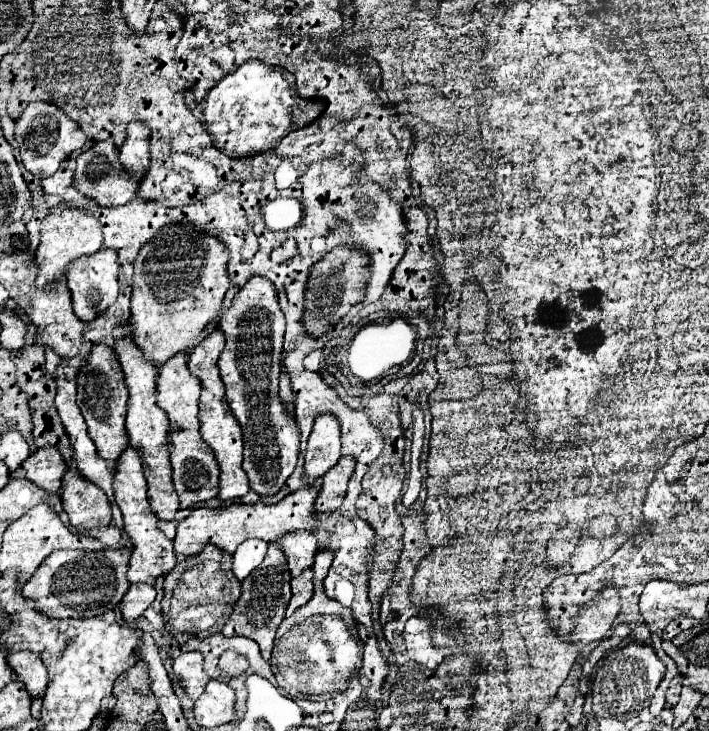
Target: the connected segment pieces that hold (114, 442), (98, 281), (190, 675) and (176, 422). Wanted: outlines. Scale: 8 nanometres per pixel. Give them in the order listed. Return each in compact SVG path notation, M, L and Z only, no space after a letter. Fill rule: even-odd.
M104 344L94 346L88 360L82 362L82 368L78 374L78 406L88 424L88 434L96 444L98 456L112 464L116 464L120 454L128 448L128 434L124 426L126 402L128 402L128 388L124 382L122 366L114 350Z
M102 248L94 256L84 256L84 258L76 260L76 262L72 262L72 266L70 266L68 274L66 274L66 280L68 280L68 288L72 292L74 314L78 314L78 318L84 324L90 324L104 310L108 310L118 298L118 262L116 262L116 252L112 248Z
M182 652L178 658L174 658L172 668L174 668L174 674L180 686L188 694L188 698L196 700L208 682L208 676L202 670L202 654L200 652Z
M180 352L172 356L158 374L158 406L170 418L168 430L168 450L172 462L172 478L174 488L180 496L180 508L192 508L198 502L206 502L218 496L218 464L210 450L210 446L200 436L200 422L198 422L198 398L202 384L196 376L190 374L186 366L186 354Z

